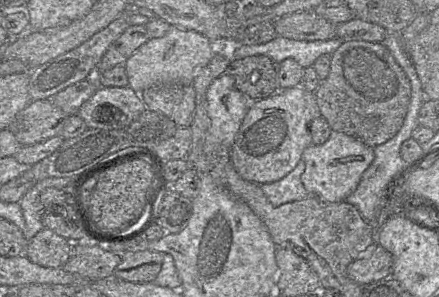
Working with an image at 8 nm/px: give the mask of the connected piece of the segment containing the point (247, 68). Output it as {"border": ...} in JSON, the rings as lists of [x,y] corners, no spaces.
{"border":[[[265,55],[233,59],[226,70],[235,81],[235,87],[250,102],[267,98],[280,88],[278,84],[279,63]]]}

